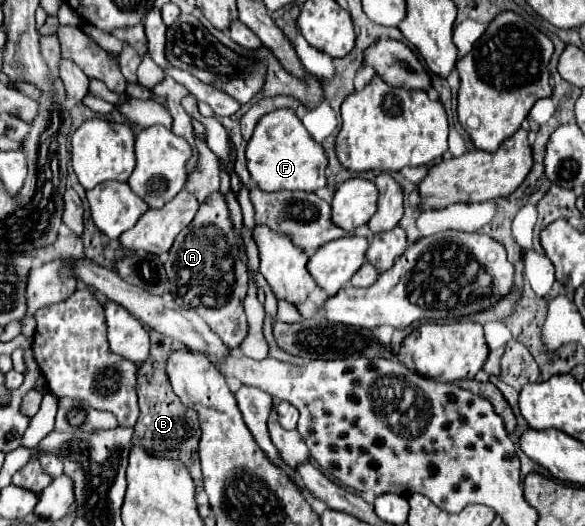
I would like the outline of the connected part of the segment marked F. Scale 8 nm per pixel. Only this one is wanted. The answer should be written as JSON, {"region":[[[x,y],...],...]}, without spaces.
{"region":[[[277,109],[265,115],[257,127],[253,137],[247,143],[247,169],[251,173],[253,183],[267,193],[273,191],[315,191],[327,185],[325,179],[327,157],[323,147],[311,139],[303,123],[291,109]]]}

